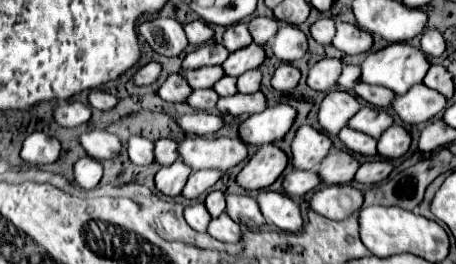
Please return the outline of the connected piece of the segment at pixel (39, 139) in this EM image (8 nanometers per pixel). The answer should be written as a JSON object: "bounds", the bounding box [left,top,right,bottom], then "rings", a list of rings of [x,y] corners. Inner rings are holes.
{"bounds":[22,131,60,165],"rings":[[[34,131],[24,139],[22,145],[22,159],[32,165],[54,163],[60,157],[60,143],[54,137],[48,137],[42,131]]]}

